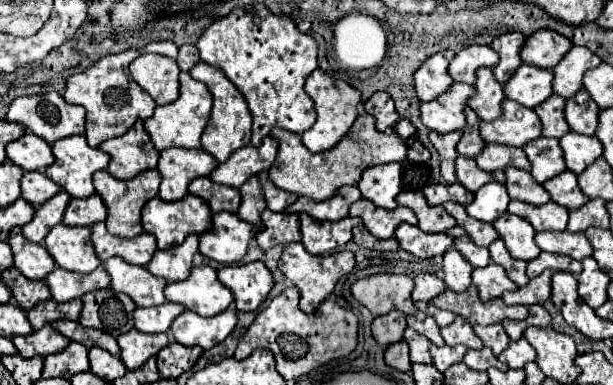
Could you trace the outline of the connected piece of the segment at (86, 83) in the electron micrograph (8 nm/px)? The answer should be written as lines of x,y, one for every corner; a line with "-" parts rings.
156,41
156,43
148,43
142,49
128,49
124,53
106,55
100,61
96,61
92,67
88,67
86,71
68,77
64,99
68,103
82,105
86,109
86,139
90,147
98,147
102,141
110,137
124,135
124,131
130,129
136,123
136,119
152,117
154,107
156,107
154,99
146,91
140,89
140,85
130,77
130,71
128,71
128,65
142,53
170,55
176,59
178,45
174,45
172,41

